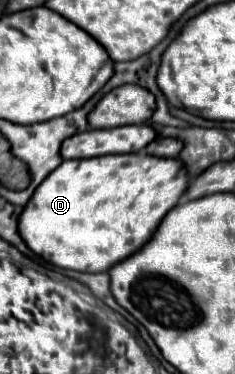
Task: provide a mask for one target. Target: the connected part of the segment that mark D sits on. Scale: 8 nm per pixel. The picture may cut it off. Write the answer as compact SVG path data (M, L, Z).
M143 152L111 154L91 160L63 160L31 194L19 214L19 236L45 262L75 272L105 272L115 262L135 254L155 232L163 216L187 188L183 164L175 158L157 158Z

